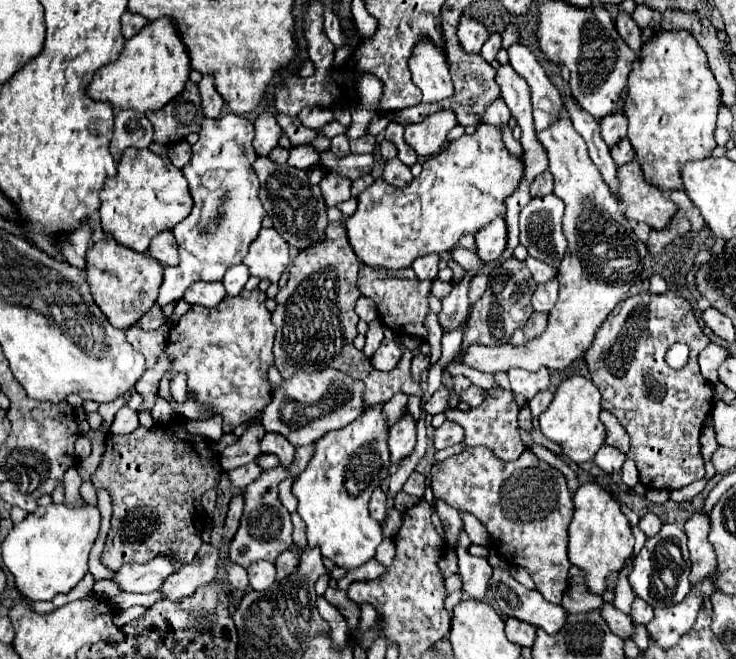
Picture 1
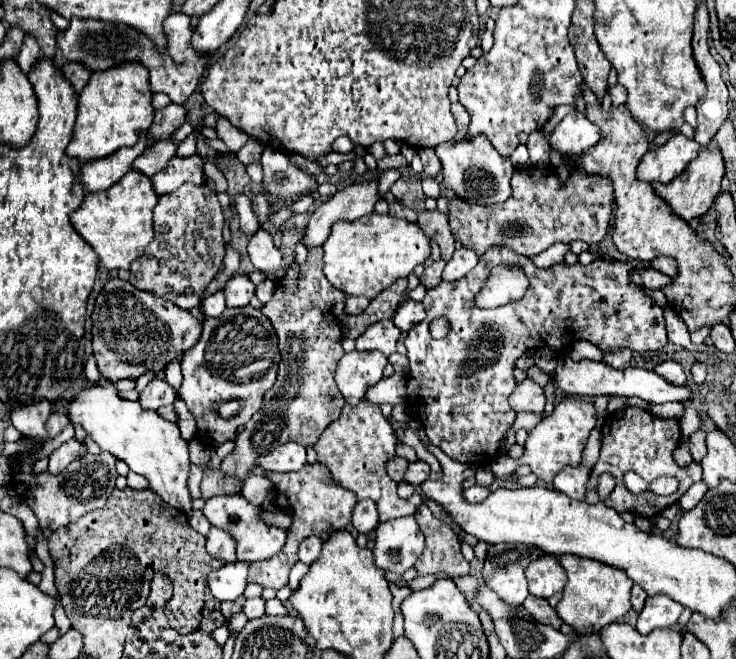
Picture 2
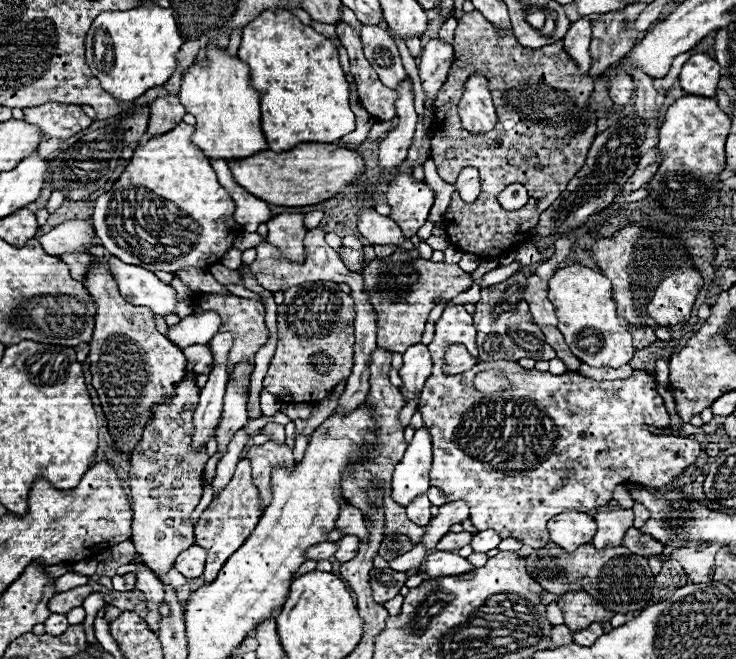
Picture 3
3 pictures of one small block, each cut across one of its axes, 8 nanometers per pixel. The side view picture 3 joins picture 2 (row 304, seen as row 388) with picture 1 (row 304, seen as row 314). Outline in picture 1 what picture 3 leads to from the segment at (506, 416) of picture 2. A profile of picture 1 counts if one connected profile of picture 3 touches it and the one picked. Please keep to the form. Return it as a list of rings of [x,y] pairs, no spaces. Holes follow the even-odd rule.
[[[466,272],[464,278],[458,284],[452,284],[452,290],[446,298],[442,298],[442,310],[438,314],[442,332],[448,334],[462,326],[470,312],[470,300],[468,300],[468,288],[470,280],[474,278],[474,272]]]

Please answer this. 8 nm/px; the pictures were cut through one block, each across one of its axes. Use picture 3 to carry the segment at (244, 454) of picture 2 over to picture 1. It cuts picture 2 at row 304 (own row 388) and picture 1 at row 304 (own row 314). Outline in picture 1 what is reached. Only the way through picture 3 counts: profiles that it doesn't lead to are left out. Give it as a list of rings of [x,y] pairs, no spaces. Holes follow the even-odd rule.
[[[330,222],[324,230],[324,240],[312,248],[304,248],[292,266],[290,266],[290,280],[280,292],[276,294],[276,310],[272,312],[272,322],[278,328],[276,342],[274,342],[274,356],[276,368],[280,370],[282,378],[294,376],[294,372],[314,372],[320,368],[336,368],[348,372],[354,380],[364,382],[364,404],[378,406],[390,400],[396,392],[406,392],[410,396],[422,398],[422,388],[410,374],[412,353],[408,351],[397,337],[395,342],[402,350],[402,360],[390,372],[380,372],[372,368],[370,360],[354,348],[352,340],[358,334],[358,314],[354,312],[354,304],[360,298],[356,288],[360,260],[356,258],[348,238],[346,228],[342,222]]]

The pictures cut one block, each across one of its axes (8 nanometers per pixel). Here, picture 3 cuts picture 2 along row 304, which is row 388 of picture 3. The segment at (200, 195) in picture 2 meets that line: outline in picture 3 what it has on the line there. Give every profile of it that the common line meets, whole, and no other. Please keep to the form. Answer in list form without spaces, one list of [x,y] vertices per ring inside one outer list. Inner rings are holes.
[[[188,372],[176,396],[154,408],[154,418],[144,428],[142,442],[130,460],[130,490],[132,490],[132,542],[136,552],[144,556],[150,570],[170,570],[180,552],[194,544],[190,514],[202,496],[202,472],[206,466],[206,448],[194,452],[190,446],[192,414],[196,410],[200,388],[194,384],[194,374]]]

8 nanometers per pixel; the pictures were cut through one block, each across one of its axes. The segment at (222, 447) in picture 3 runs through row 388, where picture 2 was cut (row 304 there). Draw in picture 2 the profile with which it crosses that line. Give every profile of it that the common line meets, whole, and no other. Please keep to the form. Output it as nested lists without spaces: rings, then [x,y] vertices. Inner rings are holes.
[[[232,276],[224,288],[224,296],[226,296],[226,306],[234,308],[234,306],[246,306],[250,302],[250,298],[254,296],[254,284],[248,280],[248,276]]]

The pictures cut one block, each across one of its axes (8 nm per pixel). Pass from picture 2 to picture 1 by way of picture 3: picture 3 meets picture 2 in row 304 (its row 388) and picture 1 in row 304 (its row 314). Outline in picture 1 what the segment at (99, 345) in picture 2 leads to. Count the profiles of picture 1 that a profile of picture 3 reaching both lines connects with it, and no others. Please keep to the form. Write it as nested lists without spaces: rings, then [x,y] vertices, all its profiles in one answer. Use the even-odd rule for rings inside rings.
[[[104,238],[90,246],[86,256],[86,272],[96,306],[104,312],[112,326],[126,330],[140,322],[140,318],[154,306],[164,268],[152,256],[132,252],[122,244],[116,244],[116,240]]]

